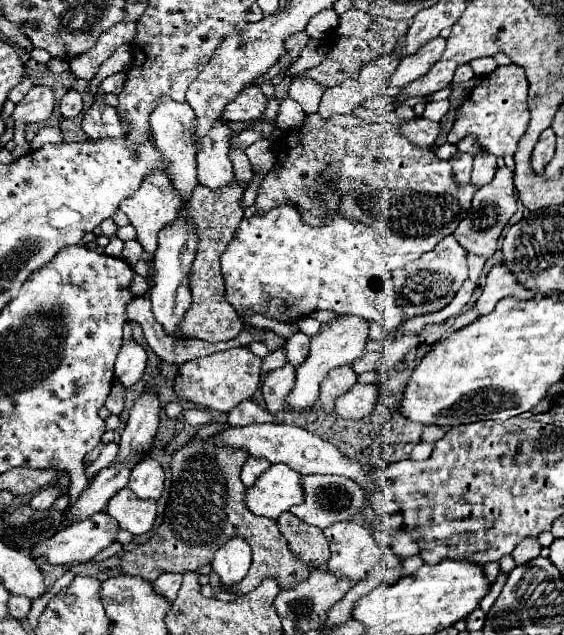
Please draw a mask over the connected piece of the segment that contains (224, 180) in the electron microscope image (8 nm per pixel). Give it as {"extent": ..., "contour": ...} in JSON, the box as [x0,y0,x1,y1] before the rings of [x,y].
{"extent":[196,120,234,190],"contour":[[[218,120],[216,126],[200,142],[202,150],[196,154],[198,180],[212,190],[226,186],[234,178],[232,164],[228,160],[228,140],[228,124],[224,120]]]}

